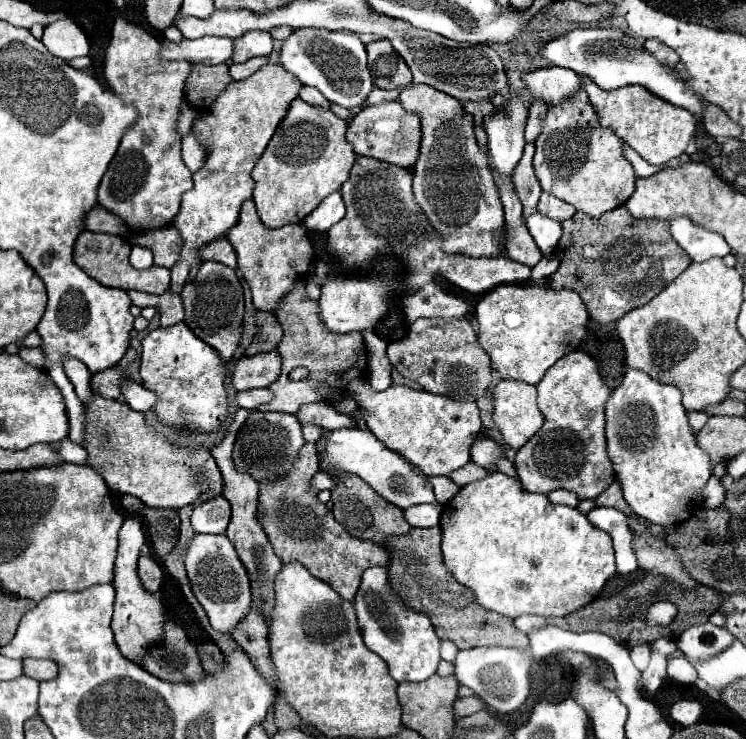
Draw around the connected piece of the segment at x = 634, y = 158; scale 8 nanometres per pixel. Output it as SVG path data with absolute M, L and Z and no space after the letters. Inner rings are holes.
M626 146L624 148L624 154L626 154L626 158L632 162L632 166L634 166L634 170L636 170L636 174L638 176L642 176L642 178L648 178L648 176L654 176L656 172L660 172L664 166L654 166L654 164L648 164L642 156L638 156L638 152L634 152L630 146Z

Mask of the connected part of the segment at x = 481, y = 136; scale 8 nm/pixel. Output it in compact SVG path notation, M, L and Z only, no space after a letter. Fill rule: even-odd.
M466 102L464 110L468 114L474 116L474 124L476 124L476 140L480 144L480 148L486 152L486 130L484 130L484 118L494 114L494 104L492 102Z

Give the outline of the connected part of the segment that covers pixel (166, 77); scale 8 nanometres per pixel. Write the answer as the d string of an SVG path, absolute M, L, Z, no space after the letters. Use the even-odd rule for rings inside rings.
M124 18L114 22L112 40L106 48L104 76L124 104L136 106L138 120L122 136L120 148L98 188L98 204L116 212L134 232L172 224L180 212L182 194L192 188L190 170L180 156L180 134L176 130L190 62L164 60L160 50L160 40L144 28Z

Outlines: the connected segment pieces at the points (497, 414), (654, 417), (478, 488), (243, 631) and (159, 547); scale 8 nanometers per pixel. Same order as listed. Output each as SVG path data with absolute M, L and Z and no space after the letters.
M500 380L494 386L492 420L510 448L522 448L544 422L536 406L536 388L518 380Z
M628 370L624 374L622 386L618 386L606 404L606 438L608 456L614 464L618 482L622 484L624 500L634 510L636 516L650 520L652 524L676 526L694 516L702 508L702 488L712 476L710 458L702 448L698 448L696 438L688 426L688 416L682 406L682 394L672 384L662 384L650 378L642 370Z
M490 472L486 478L460 488L460 492L444 504L440 528L444 564L452 576L474 592L482 608L508 618L518 618L522 614L566 616L576 612L590 604L608 578L616 574L610 534L594 528L578 508L550 504L546 494L528 492L518 478L502 472Z
M250 610L248 616L230 632L238 646L250 656L252 664L266 676L266 680L276 690L274 678L274 664L270 660L270 646L268 646L268 626L260 610Z
M122 496L120 506L124 508L126 514L138 514L144 520L154 554L158 558L168 556L174 544L178 542L178 534L180 534L178 512L170 508L150 508L134 496Z

